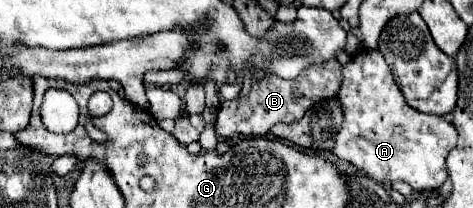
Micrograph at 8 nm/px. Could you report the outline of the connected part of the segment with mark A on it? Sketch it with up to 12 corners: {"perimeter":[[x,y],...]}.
{"perimeter":[[379,50],[343,66],[333,154],[443,186],[457,130],[407,106]]}

